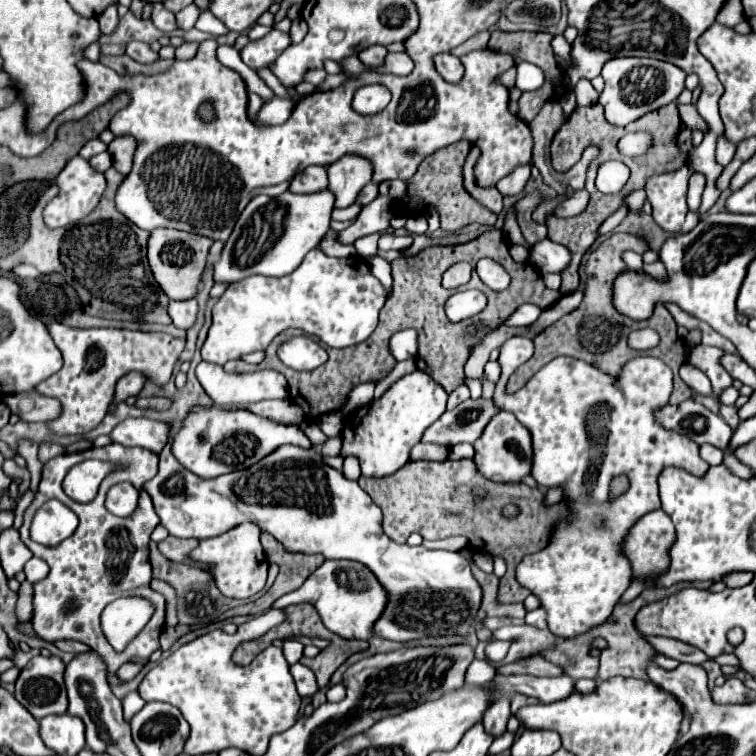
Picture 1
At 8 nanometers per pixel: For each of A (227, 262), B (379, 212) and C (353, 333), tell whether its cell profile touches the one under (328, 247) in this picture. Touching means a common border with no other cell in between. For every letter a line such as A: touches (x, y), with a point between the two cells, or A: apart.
A: touches (323, 237)
B: touches (342, 241)
C: touches (334, 256)

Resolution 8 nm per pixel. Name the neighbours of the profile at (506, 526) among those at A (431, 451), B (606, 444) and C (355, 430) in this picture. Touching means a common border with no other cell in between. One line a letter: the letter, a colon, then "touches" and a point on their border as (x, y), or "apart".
A: touches (428, 460)
B: touches (540, 549)
C: touches (384, 475)

